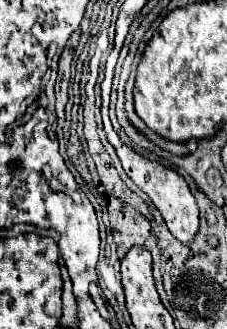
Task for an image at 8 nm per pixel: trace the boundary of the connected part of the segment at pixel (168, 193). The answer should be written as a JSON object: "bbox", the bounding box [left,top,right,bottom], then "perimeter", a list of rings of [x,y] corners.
{"bbox":[101,59,199,243],"perimeter":[[[107,59],[107,67],[105,67],[105,79],[101,83],[101,97],[103,97],[103,103],[101,103],[101,115],[103,115],[103,125],[105,125],[105,133],[107,133],[107,139],[109,143],[115,147],[119,159],[121,159],[121,165],[123,165],[123,171],[127,173],[127,177],[145,193],[149,195],[151,203],[159,209],[159,213],[163,215],[169,231],[183,243],[191,241],[199,229],[199,207],[195,203],[195,197],[193,193],[189,191],[187,187],[187,181],[175,173],[173,169],[157,163],[157,161],[151,161],[139,153],[135,153],[133,149],[129,149],[121,139],[119,135],[115,133],[111,121],[109,121],[109,93],[111,93],[111,81],[113,81],[113,69],[115,69],[115,63],[117,59]]]}

